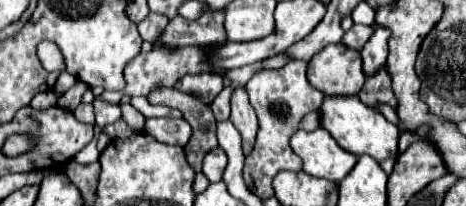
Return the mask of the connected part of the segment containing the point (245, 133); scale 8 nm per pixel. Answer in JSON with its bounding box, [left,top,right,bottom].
[230,88,258,154]

